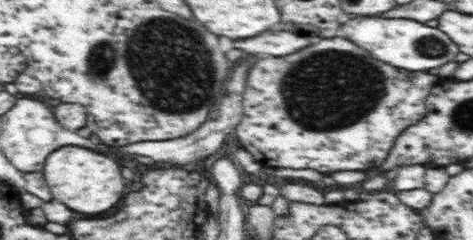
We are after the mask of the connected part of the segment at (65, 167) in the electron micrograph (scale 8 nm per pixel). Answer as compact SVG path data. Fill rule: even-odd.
M74 145L62 147L50 153L43 165L43 179L46 179L52 197L72 211L86 215L104 213L124 197L124 181L120 175L120 165L114 159L100 155L96 151Z

